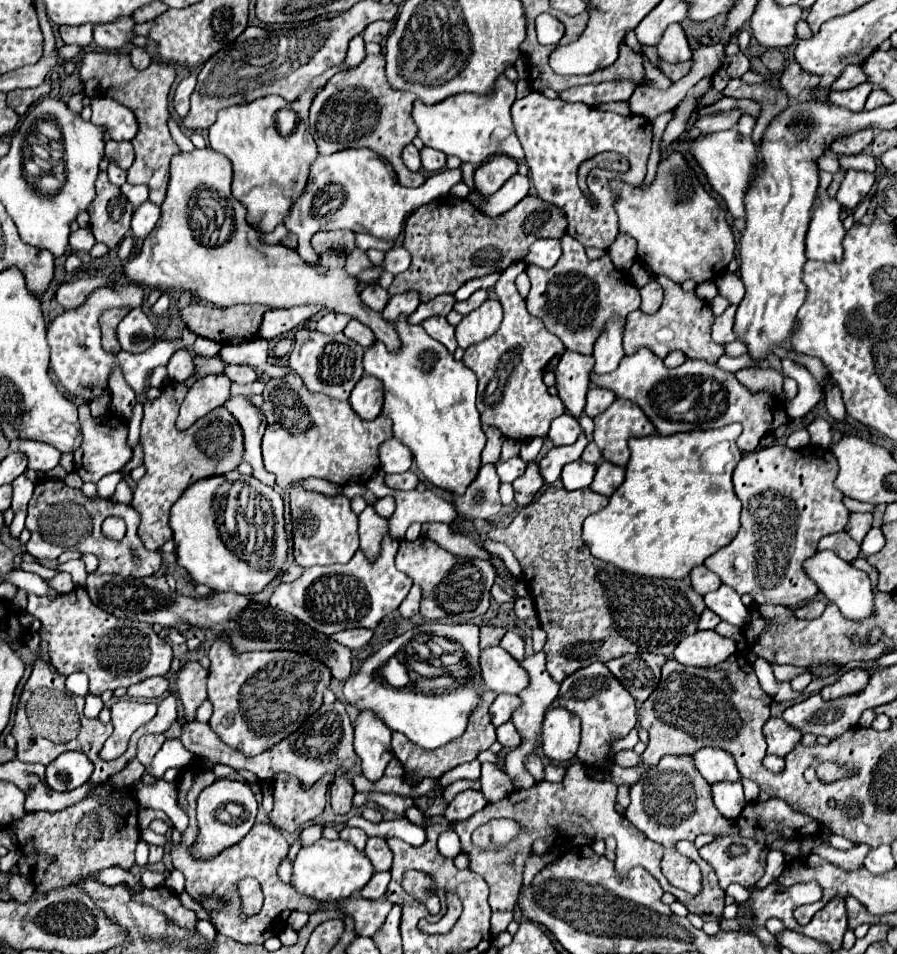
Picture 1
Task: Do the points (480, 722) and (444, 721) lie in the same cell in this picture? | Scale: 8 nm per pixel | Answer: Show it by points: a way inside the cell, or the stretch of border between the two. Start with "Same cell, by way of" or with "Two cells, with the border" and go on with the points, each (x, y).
Two cells, with the border (410, 740), (413, 744), (425, 750), (436, 750), (460, 738), (467, 729), (469, 718), (480, 704), (484, 689)

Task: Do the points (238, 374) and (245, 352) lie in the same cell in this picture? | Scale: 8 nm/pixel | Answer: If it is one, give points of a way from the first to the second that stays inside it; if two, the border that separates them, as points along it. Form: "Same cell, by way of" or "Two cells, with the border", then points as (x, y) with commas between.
Two cells, with the border (226, 364), (246, 364), (247, 366), (251, 366), (251, 368), (254, 368), (259, 374)

